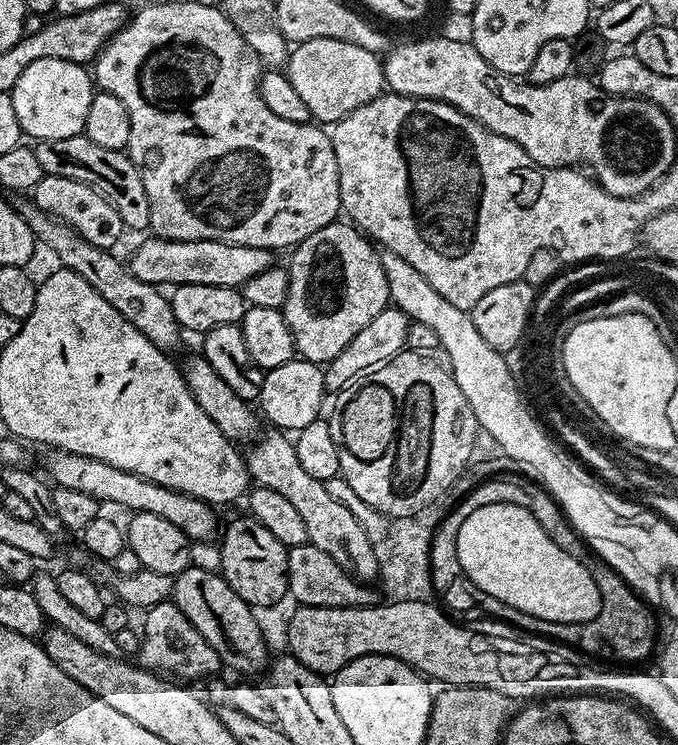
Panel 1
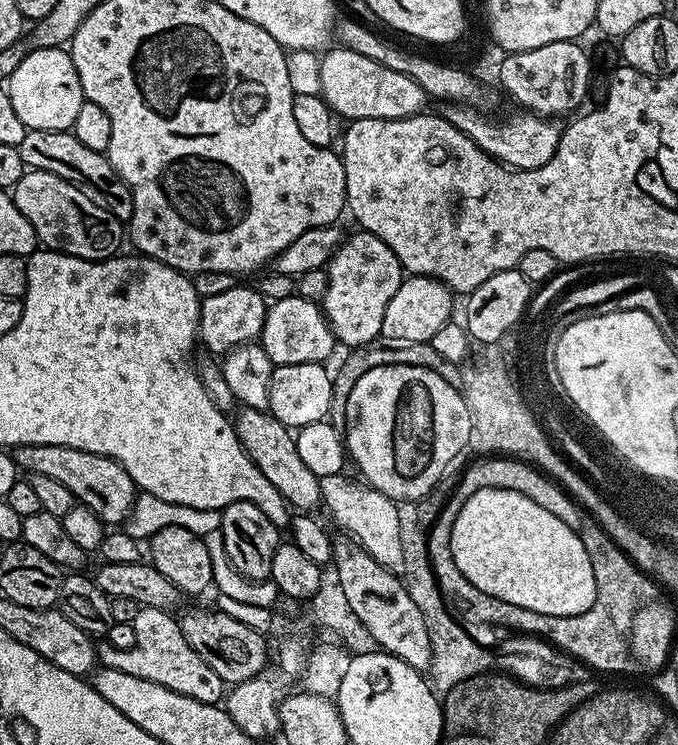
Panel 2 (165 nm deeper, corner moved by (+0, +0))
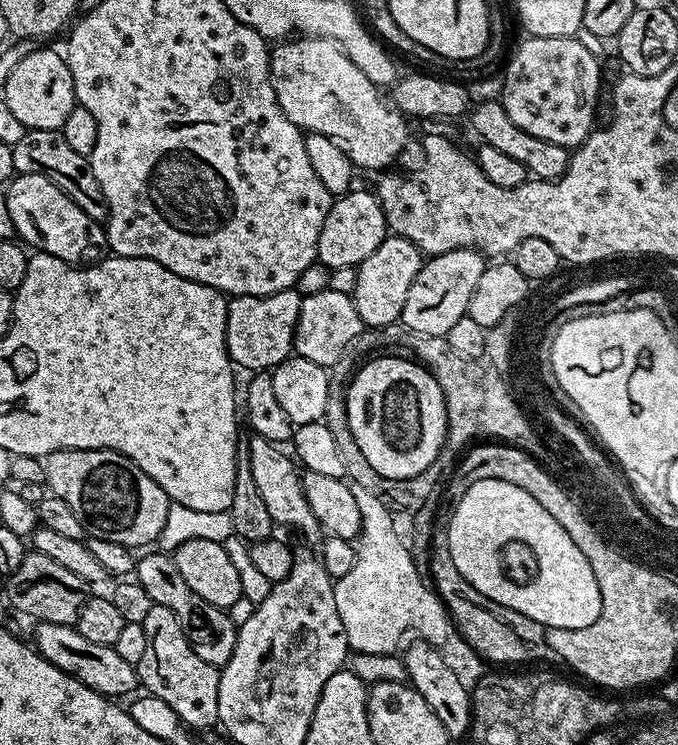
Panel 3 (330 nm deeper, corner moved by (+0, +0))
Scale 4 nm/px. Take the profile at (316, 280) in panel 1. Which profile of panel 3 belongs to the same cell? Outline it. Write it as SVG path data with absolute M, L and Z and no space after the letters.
M388 234L381 245L356 268L357 285L351 297L361 322L369 329L384 328L400 320L411 283L425 264L420 248L406 238Z

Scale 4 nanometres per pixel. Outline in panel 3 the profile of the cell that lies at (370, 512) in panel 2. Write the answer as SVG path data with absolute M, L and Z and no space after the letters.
M352 484L351 489L360 515L356 561L346 578L335 581L334 590L334 603L338 606L338 618L342 618L342 630L346 630L349 649L353 653L395 653L407 632L433 646L443 646L450 635L448 609L414 566L411 547L400 541L392 521L394 512L362 486Z

